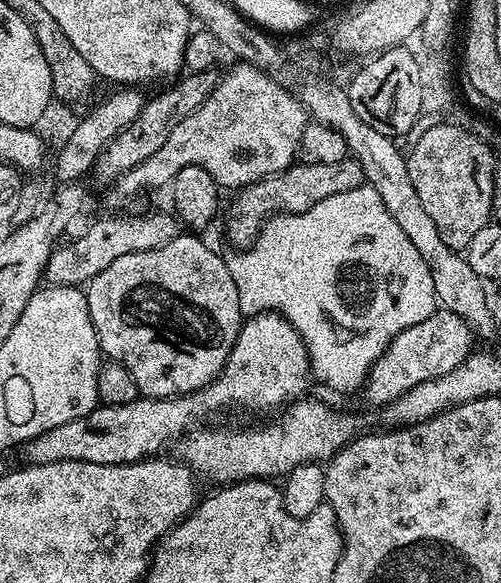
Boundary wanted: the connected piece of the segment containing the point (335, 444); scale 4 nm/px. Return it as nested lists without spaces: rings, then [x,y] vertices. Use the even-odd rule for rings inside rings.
[[[304,396],[290,403],[289,409],[283,413],[287,412],[288,414],[281,415],[276,422],[271,422],[268,426],[251,426],[248,430],[230,430],[227,426],[215,426],[212,430],[192,429],[181,442],[182,461],[200,479],[208,478],[211,482],[219,482],[215,484],[275,480],[278,479],[278,474],[286,476],[304,462],[326,463],[342,446],[352,442],[359,430],[355,417],[349,414],[338,414],[323,402],[314,402],[310,396]]]

